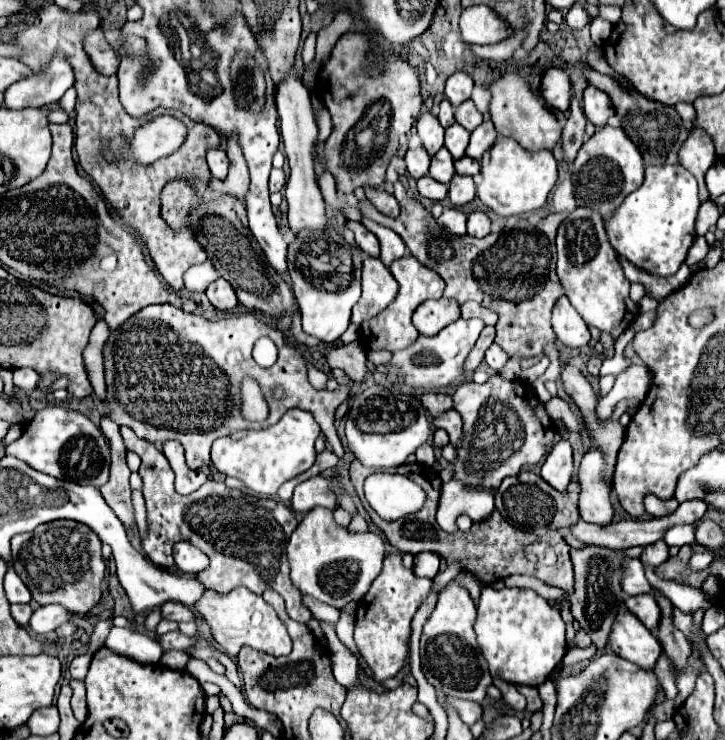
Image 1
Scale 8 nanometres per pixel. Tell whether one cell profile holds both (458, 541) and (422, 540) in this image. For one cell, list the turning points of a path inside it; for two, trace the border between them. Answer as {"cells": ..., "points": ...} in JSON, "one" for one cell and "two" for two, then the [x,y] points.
{"cells":"one","points":[[442,546]]}

